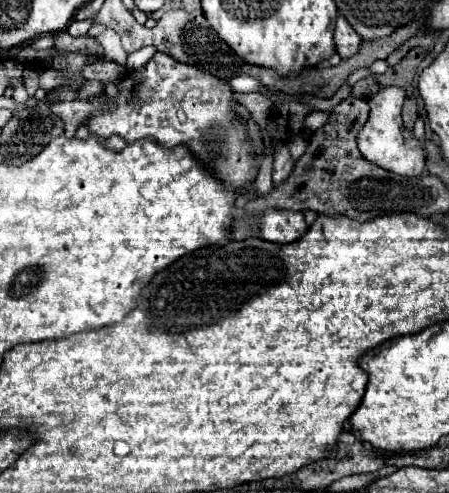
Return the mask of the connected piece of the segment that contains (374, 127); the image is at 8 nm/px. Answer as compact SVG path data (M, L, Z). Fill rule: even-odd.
M387 86L387 88L381 88L369 100L369 106L371 106L369 120L365 122L365 126L357 136L357 146L369 162L389 172L403 174L403 176L421 176L425 170L425 152L423 152L423 144L415 140L413 132L403 128L403 120L401 120L403 98L405 98L405 92L401 88Z

